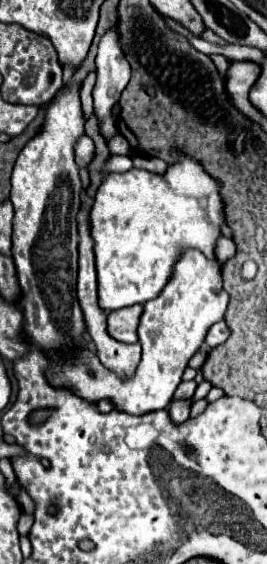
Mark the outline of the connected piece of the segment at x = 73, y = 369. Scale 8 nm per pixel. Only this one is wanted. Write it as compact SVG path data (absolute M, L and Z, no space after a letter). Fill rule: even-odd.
M187 250L181 256L181 260L177 262L177 266L173 270L173 276L167 282L167 286L163 288L163 292L155 300L145 302L145 310L143 310L143 316L141 316L141 322L139 322L139 344L143 346L143 358L141 358L133 378L129 378L129 380L115 378L99 362L99 358L93 352L93 348L83 346L83 350L79 350L75 360L71 360L71 362L61 362L59 360L51 368L49 382L53 386L71 386L71 390L75 394L79 394L79 396L83 396L85 400L91 400L91 402L99 402L101 398L111 398L113 404L119 406L119 410L127 410L129 414L145 414L145 412L151 412L151 410L167 408L171 398L173 398L175 388L181 382L181 376L183 376L183 370L185 370L187 362L203 346L207 330L215 322L223 320L225 310L227 310L227 302L229 302L229 294L221 286L221 270L219 270L219 266L209 262L199 250Z

